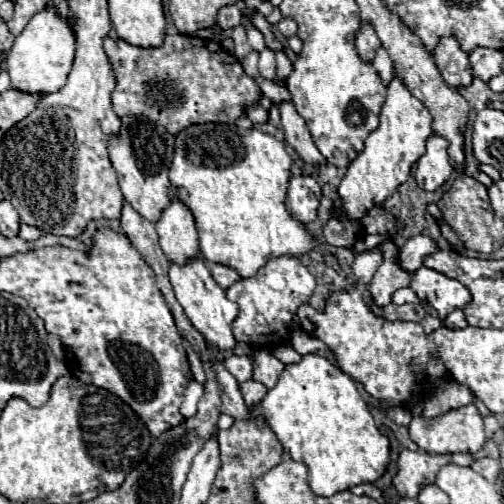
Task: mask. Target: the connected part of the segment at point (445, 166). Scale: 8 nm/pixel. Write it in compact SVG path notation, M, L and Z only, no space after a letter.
M430 135L426 141L426 153L416 163L416 183L424 191L436 191L452 175L454 167L446 153L448 143L438 135Z

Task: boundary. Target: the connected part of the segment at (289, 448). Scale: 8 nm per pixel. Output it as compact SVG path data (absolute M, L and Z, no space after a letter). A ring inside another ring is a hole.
M310 353L300 363L286 365L276 387L260 401L260 409L282 449L308 467L308 483L316 495L330 497L362 483L374 483L390 463L388 437L374 425L354 381L326 357Z

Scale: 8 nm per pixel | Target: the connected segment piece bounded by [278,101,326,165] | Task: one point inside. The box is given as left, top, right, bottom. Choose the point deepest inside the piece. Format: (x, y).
(298, 137)

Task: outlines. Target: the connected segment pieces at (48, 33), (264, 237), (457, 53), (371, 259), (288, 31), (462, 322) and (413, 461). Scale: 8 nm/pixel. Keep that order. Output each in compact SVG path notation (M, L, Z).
M52 7L36 13L24 31L16 37L8 57L6 57L6 71L10 75L12 87L24 93L54 93L64 87L66 77L72 69L74 61L74 33L68 19L62 19Z
M202 123L176 135L170 189L194 215L204 259L230 265L240 277L252 277L270 257L300 257L316 247L314 237L284 207L290 167L284 143L256 129Z
M442 37L434 49L434 61L444 81L450 87L468 87L472 83L472 69L468 55L460 49L454 37Z
M374 247L370 251L356 253L354 265L352 265L352 273L356 277L356 285L366 285L372 279L372 275L376 273L378 265L382 265L382 251L378 247Z
M282 17L280 19L280 23L276 25L278 27L278 31L284 35L284 37L292 37L292 35L296 35L296 21L294 19L288 19L288 17Z
M456 309L456 311L452 311L452 313L446 317L444 325L446 325L448 329L464 329L468 323L466 323L466 317L464 317L464 313L462 313L460 309Z
M404 449L398 457L398 473L392 483L402 497L416 499L422 487L434 483L438 469L446 463L450 463L450 455L430 455L426 451Z

